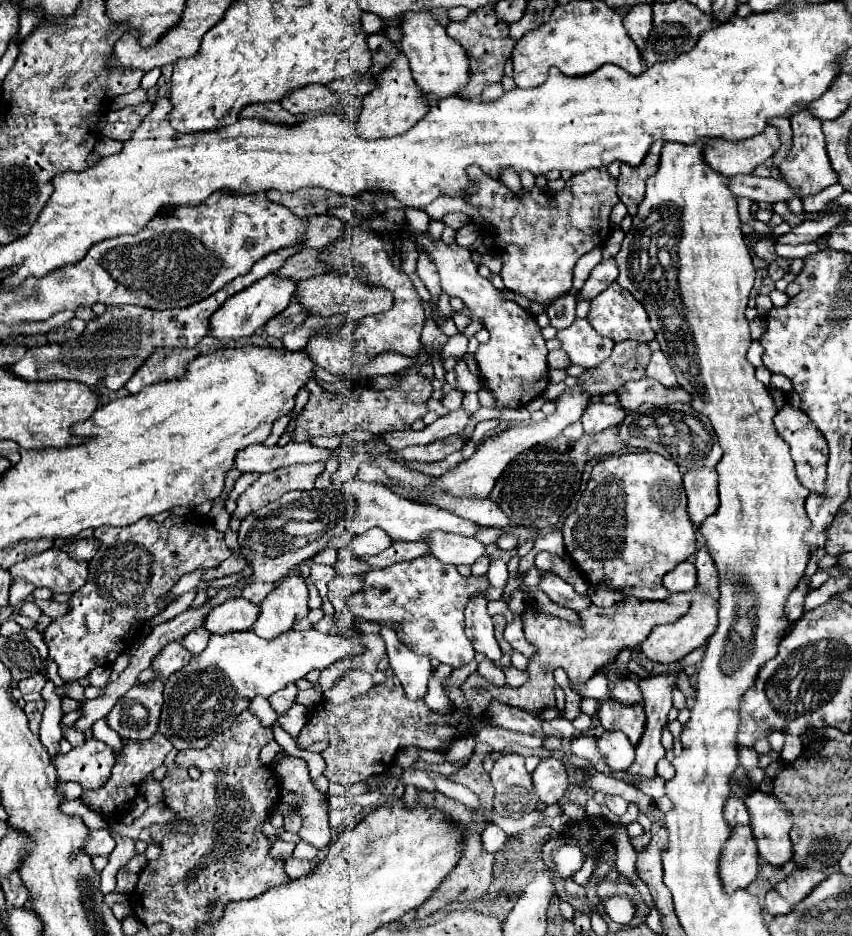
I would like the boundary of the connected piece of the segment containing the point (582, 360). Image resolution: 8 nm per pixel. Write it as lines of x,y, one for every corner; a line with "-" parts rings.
576,318
570,328
558,332
558,338
562,342
562,350
568,352
572,364
580,364
584,368
594,368
604,362
614,346
610,338
598,336
596,330
590,328
590,322
586,318

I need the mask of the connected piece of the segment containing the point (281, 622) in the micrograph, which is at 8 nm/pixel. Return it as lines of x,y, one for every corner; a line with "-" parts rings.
288,574
272,594
260,604
260,618
254,622
252,632
264,640
272,640
288,632
296,620
308,616
308,588
302,576

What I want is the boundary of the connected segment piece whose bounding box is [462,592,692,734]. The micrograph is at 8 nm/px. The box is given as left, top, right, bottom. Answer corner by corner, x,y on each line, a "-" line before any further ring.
690,592
670,594
662,602
628,598
616,606
610,606
610,608
590,606
588,610
580,612
582,626
574,626
566,620
542,614
534,606
528,606
526,612
522,614
522,624
524,624
526,638
536,646
536,654
532,656
530,666
528,666
530,680
522,688
514,690
508,686
496,688
496,686
488,684
482,676
472,674
462,686
466,700
470,704
470,710
474,716
482,716
486,712
488,720
492,720
492,725
500,726
506,730
525,734
542,734
542,721
528,712
538,712
538,710
556,706
556,702
554,702
554,674
552,674
554,668
562,666
566,670
570,682
586,682
590,676
594,676
594,672
598,668
612,662
612,658
622,648
640,646
648,638
648,634
652,632
654,626
672,624
672,620
678,620
680,616
684,616
684,612
688,612
688,604
692,604

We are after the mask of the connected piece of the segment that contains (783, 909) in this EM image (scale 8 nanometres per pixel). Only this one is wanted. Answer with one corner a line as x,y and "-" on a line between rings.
770,890
764,900
762,900
762,908
764,912
768,912
770,916
778,916
778,914
788,914
792,910
792,906
776,892
776,890

